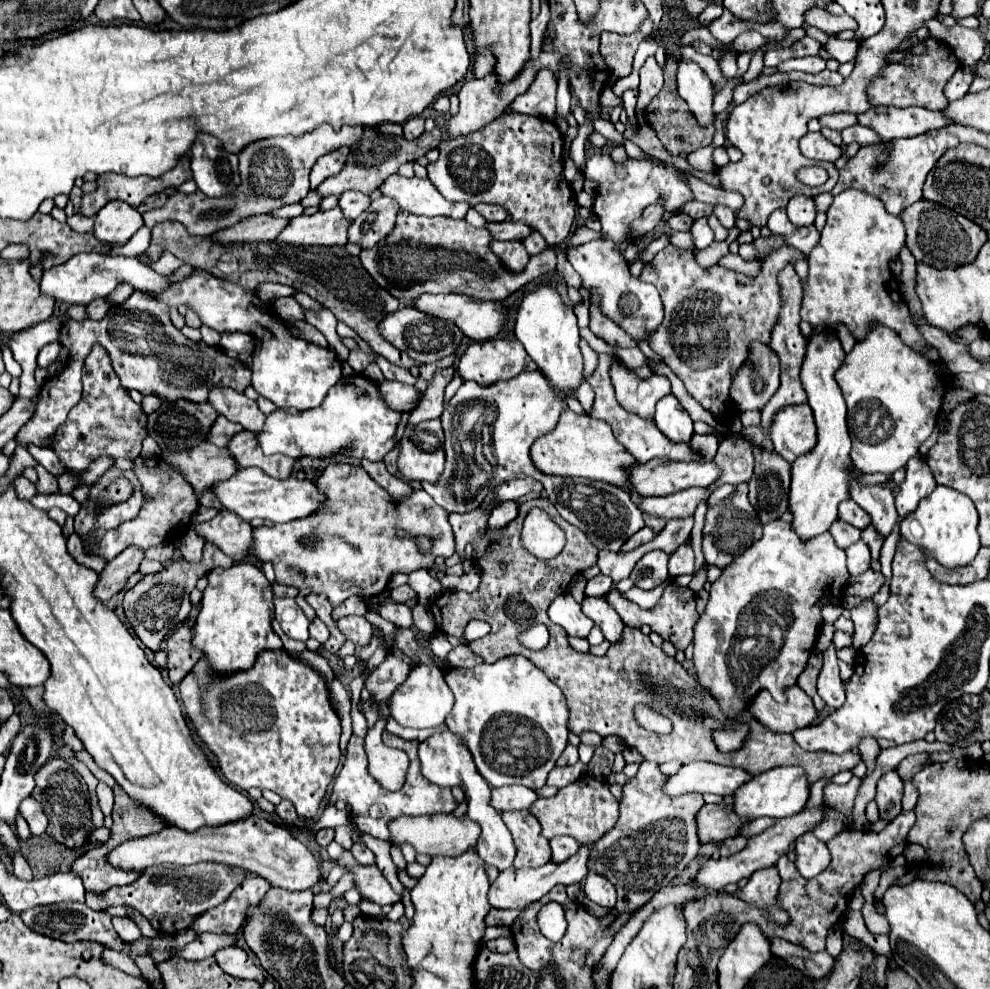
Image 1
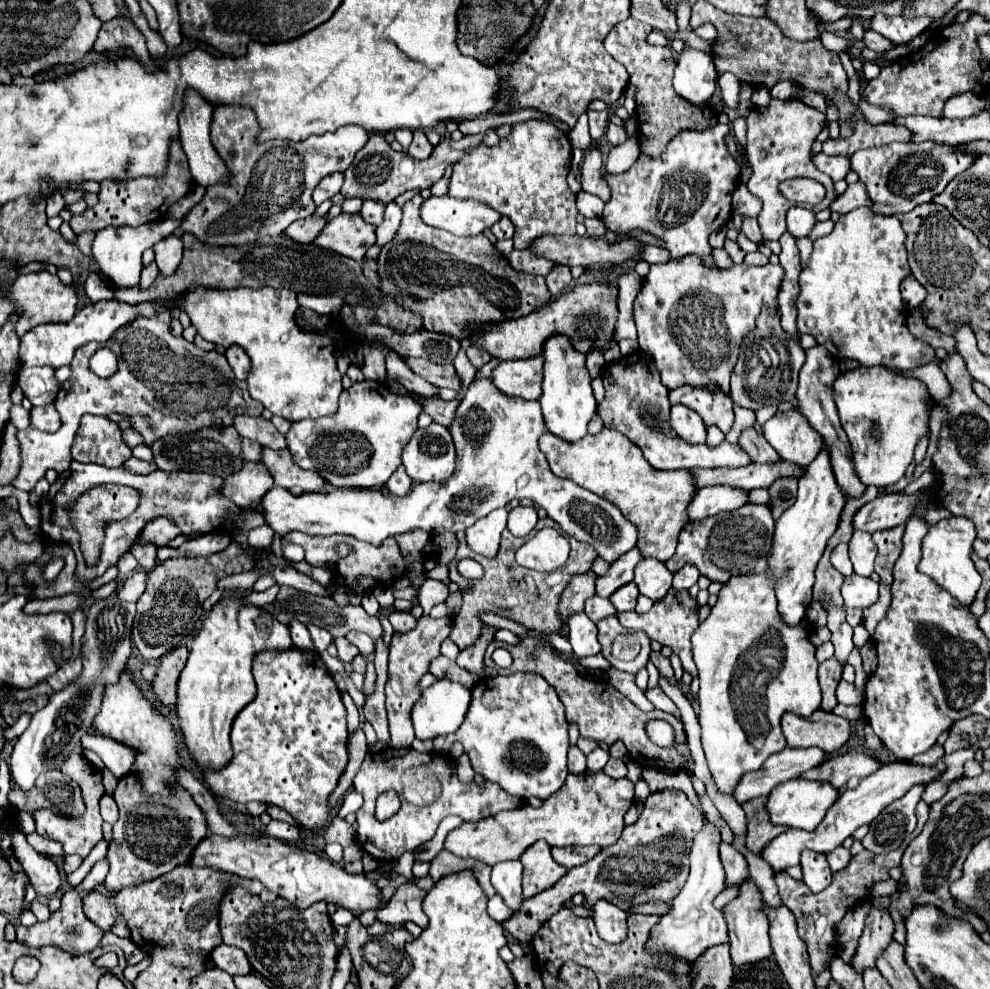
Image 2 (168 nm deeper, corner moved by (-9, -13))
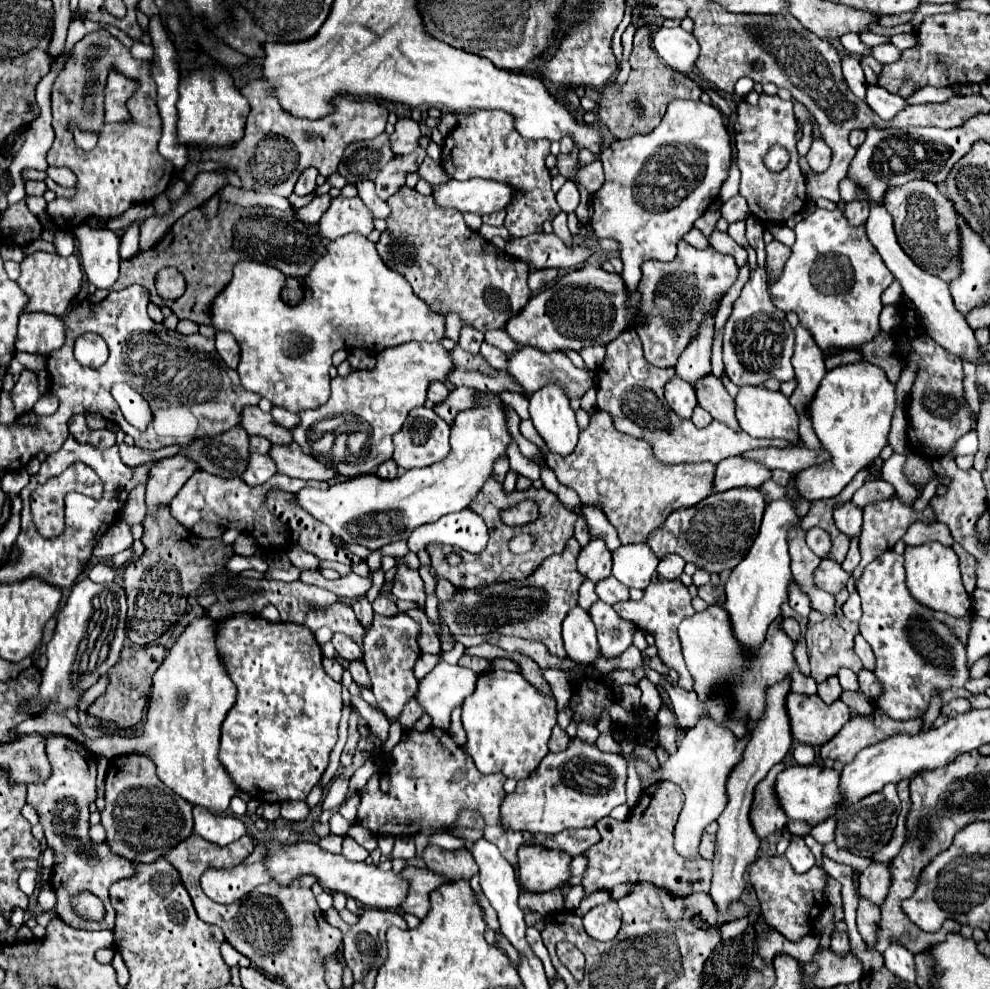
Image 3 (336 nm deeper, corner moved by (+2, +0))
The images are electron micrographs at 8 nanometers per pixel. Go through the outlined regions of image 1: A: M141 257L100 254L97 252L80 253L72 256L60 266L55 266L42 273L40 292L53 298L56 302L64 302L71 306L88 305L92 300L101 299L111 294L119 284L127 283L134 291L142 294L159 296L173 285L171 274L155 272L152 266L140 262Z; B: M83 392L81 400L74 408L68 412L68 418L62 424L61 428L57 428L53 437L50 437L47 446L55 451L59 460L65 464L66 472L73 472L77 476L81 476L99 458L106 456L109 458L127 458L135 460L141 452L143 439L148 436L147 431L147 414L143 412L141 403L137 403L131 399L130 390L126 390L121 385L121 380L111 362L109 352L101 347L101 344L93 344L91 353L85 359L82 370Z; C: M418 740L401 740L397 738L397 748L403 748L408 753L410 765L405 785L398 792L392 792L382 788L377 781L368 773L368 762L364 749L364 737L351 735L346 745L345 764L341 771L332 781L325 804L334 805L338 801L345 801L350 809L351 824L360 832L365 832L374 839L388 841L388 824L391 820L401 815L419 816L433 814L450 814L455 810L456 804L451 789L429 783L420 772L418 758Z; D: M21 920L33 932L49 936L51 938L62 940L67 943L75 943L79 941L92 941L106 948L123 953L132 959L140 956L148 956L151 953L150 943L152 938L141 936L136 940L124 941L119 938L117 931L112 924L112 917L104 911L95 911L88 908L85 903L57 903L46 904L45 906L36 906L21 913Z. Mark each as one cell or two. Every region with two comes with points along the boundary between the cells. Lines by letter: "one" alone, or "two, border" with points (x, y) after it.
A: one
B: one
C: one
D: one

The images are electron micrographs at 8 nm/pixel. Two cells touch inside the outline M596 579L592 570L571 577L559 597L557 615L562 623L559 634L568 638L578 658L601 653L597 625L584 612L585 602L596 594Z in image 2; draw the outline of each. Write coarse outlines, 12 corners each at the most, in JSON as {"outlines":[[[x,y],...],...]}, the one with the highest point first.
{"outlines":[[[596,574],[571,577],[558,602],[567,637],[569,617],[584,612],[585,602],[596,594]],[[585,612],[570,616],[575,657],[601,653],[597,625]]]}

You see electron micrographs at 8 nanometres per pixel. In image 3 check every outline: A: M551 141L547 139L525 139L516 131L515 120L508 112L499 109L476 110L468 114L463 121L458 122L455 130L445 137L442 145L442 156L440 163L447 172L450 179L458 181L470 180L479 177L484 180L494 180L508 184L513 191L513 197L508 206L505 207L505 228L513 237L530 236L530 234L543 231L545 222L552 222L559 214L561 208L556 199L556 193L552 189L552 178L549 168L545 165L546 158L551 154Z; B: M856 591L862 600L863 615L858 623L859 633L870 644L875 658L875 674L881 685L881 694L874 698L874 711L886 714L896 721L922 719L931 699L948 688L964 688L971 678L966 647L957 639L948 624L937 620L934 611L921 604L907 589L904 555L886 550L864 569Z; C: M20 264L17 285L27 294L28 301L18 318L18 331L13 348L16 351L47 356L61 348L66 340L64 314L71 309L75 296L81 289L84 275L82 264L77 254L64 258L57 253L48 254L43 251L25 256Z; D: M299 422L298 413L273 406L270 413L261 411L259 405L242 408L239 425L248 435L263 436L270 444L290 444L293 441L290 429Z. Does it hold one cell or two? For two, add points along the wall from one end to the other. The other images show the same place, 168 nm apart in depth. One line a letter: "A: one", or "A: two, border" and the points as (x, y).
A: one
B: one
C: two, border (22, 313), (40, 311), (63, 317)
D: two, border (270, 413), (278, 423), (289, 429)

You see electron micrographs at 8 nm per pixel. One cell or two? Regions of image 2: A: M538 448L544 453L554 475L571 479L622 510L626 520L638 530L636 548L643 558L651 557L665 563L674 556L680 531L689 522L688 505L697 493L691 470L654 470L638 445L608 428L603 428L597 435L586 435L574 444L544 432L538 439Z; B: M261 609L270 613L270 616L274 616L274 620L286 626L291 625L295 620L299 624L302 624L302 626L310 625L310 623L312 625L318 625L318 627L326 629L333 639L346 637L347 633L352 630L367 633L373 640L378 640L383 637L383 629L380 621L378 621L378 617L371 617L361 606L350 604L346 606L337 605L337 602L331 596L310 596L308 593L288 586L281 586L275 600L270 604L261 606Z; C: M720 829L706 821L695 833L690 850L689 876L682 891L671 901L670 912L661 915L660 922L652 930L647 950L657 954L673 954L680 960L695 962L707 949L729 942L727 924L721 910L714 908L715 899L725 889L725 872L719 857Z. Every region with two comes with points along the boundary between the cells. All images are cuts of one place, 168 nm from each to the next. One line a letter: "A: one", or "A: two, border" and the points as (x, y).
A: one
B: one
C: one

